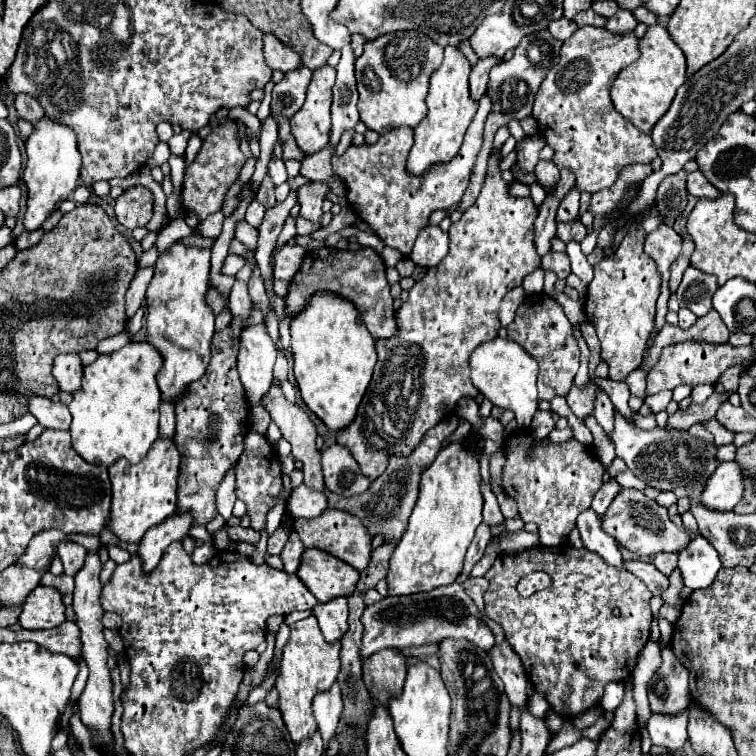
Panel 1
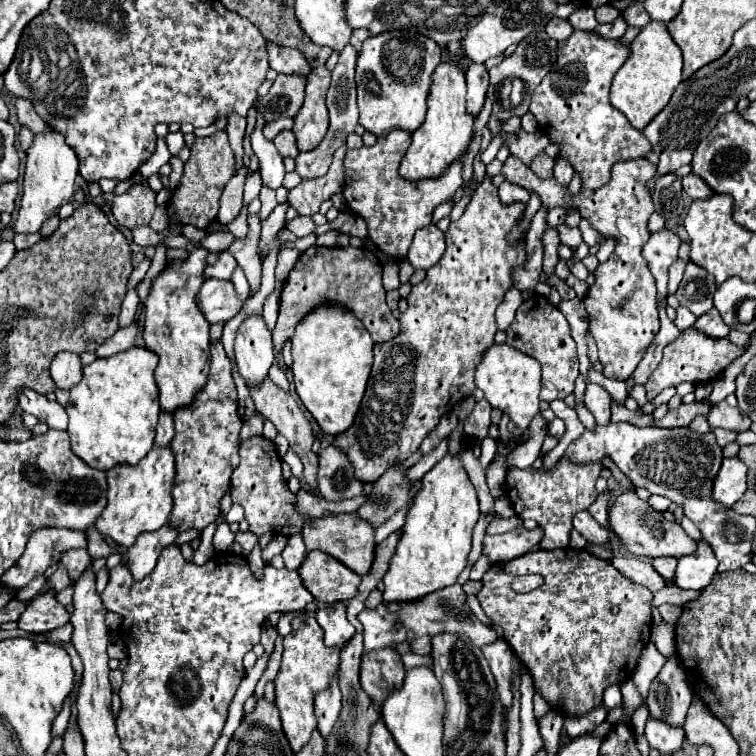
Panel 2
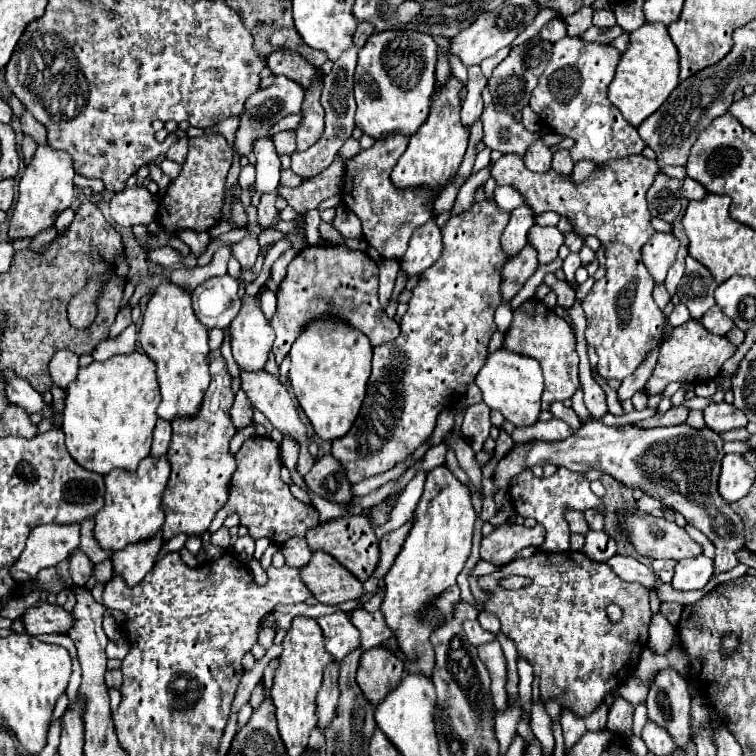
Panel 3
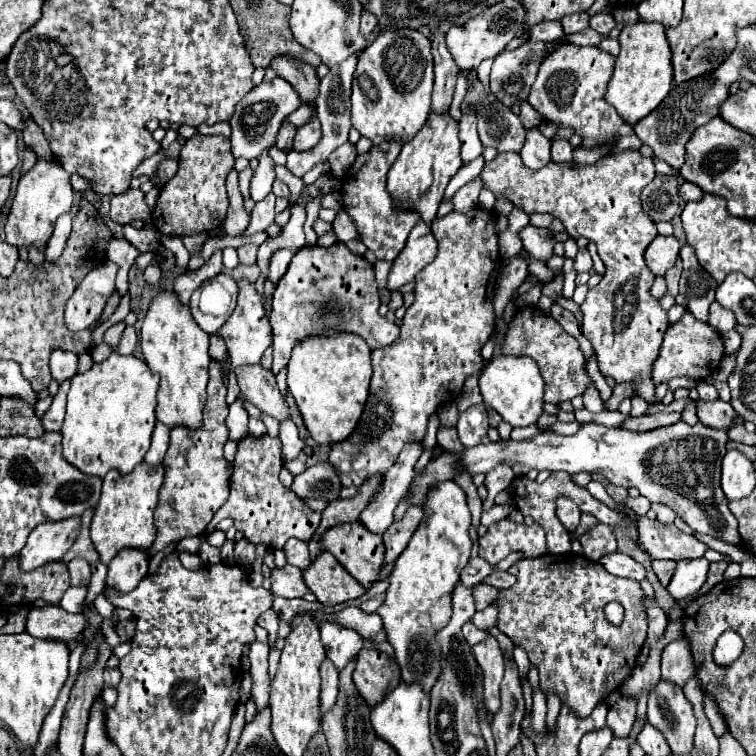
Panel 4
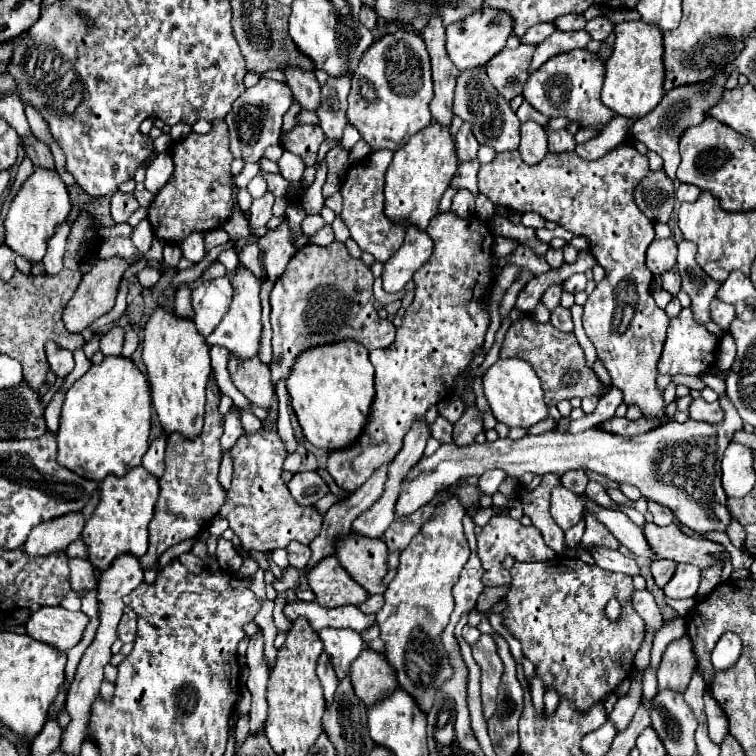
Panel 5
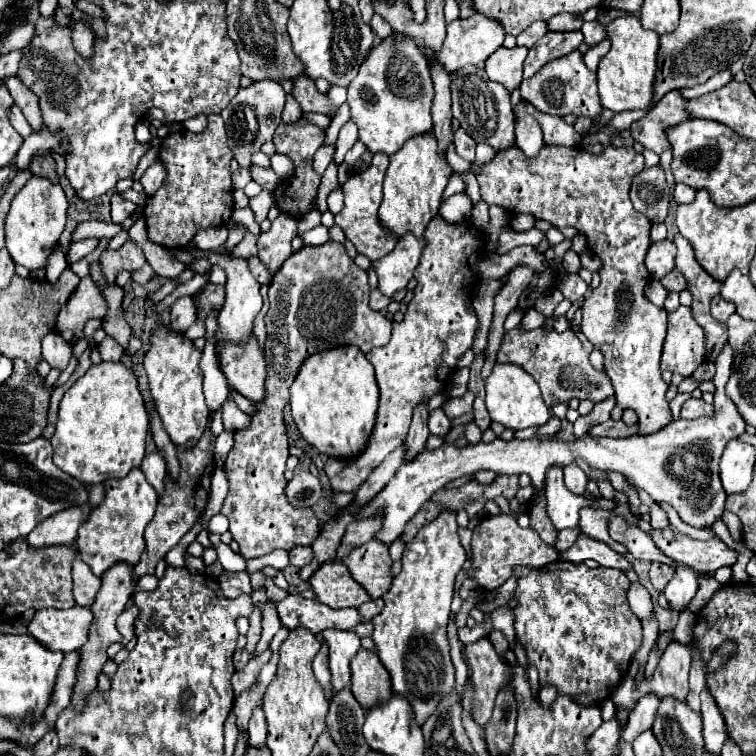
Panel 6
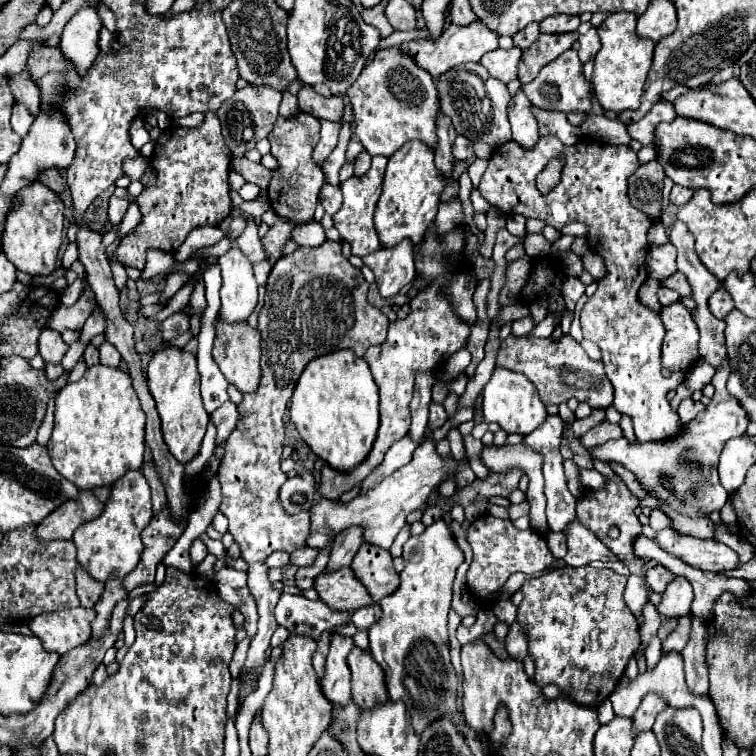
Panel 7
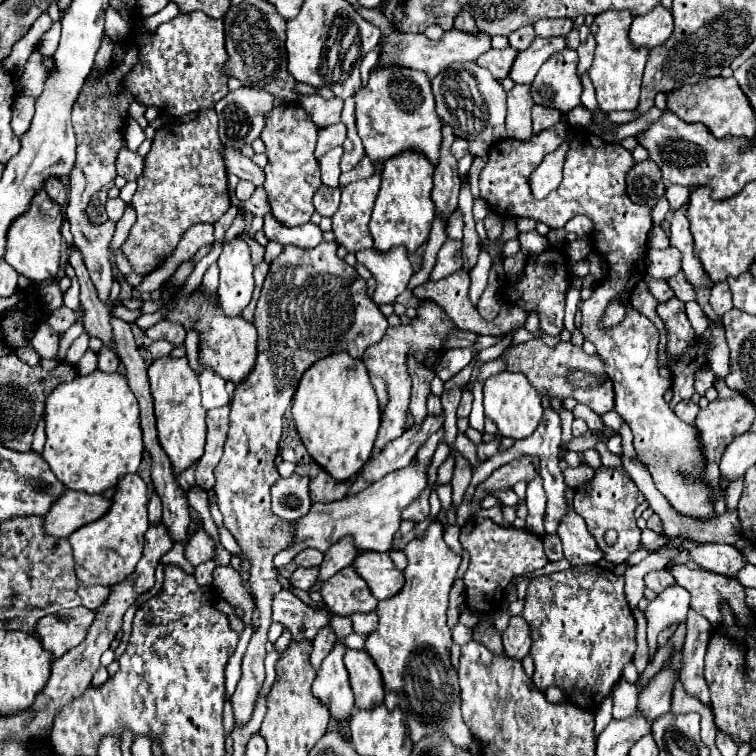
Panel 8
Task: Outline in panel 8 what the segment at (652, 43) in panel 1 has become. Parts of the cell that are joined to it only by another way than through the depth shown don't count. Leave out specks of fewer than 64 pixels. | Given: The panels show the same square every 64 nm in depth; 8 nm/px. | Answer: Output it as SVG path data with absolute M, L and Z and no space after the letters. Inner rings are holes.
M602 12L594 20L594 36L596 36L596 52L594 62L590 66L590 80L596 88L596 100L598 106L604 112L610 110L636 110L638 98L640 98L640 84L644 66L648 60L650 50L644 46L632 46L632 40L628 36L630 24L634 16L630 12Z

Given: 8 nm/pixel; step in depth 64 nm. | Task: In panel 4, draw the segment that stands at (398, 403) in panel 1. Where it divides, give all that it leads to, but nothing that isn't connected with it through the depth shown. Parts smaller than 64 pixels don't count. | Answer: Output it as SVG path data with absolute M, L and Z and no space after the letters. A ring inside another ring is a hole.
M472 208L468 214L450 212L432 222L432 232L438 240L438 256L428 268L416 274L414 304L406 310L400 326L400 336L392 344L372 352L372 382L370 396L360 416L356 430L342 442L332 444L330 462L340 472L344 486L360 486L378 472L386 472L396 464L400 450L410 442L422 442L428 430L428 420L442 404L456 402L462 394L464 380L484 368L480 354L482 346L494 334L494 292L496 278L502 266L498 252L498 218L492 210Z

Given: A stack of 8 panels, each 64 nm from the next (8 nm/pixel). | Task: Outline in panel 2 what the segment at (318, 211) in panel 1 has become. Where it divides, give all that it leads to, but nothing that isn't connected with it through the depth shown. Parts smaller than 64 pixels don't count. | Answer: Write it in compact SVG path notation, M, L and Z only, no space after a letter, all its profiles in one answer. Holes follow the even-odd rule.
M342 144L334 152L334 160L332 160L332 166L330 166L326 176L322 176L320 180L302 180L302 184L298 184L296 188L292 188L288 192L288 202L298 210L298 214L312 216L320 210L320 204L324 200L328 200L336 192L342 192L342 186L344 186L344 166L342 166L344 154L346 154L346 144Z

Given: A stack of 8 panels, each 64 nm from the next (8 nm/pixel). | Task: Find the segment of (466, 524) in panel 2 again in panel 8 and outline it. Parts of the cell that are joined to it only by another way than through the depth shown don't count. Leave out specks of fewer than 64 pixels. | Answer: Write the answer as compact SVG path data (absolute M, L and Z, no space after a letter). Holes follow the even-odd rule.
M432 522L422 538L410 540L404 546L408 566L404 570L402 590L378 602L378 628L366 638L366 652L382 672L388 708L400 706L412 736L412 742L422 740L436 728L448 730L448 738L464 748L472 746L472 734L460 716L458 672L450 664L450 628L446 628L448 594L456 578L462 558L442 540L444 526Z

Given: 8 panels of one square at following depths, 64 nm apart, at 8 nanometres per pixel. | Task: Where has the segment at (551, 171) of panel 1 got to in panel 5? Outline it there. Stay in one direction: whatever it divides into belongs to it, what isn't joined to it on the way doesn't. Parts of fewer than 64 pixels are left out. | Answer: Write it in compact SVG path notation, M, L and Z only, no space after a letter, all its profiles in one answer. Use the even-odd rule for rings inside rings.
M524 122L522 124L522 140L520 140L520 154L522 160L530 166L540 164L548 154L548 138L544 128L536 122Z

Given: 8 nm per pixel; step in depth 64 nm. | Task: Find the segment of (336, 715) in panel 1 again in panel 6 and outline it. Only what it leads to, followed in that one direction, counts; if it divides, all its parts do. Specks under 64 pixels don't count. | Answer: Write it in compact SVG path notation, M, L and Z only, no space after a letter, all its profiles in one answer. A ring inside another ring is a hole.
M322 644L320 652L316 654L316 658L314 658L314 662L312 662L312 668L314 668L314 674L316 674L318 682L320 682L322 688L324 688L326 698L330 700L330 696L332 696L332 682L330 682L332 676L330 676L330 668L328 668L328 646L326 646L326 644Z

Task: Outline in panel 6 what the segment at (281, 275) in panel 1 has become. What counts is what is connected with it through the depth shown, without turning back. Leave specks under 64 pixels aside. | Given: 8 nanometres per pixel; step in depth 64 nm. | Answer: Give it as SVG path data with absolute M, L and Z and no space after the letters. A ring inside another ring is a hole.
M280 214L268 232L262 232L258 238L258 258L266 264L270 274L274 276L278 268L292 254L292 238L298 234L296 220L292 216Z

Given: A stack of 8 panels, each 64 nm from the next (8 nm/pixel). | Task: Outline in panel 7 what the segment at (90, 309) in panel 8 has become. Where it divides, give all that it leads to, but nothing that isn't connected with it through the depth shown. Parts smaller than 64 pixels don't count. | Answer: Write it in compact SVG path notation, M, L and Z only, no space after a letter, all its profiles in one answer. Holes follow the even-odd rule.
M96 308L82 328L80 342L86 344L86 338L94 338L94 334L102 334L102 332L104 332L104 312L100 308Z

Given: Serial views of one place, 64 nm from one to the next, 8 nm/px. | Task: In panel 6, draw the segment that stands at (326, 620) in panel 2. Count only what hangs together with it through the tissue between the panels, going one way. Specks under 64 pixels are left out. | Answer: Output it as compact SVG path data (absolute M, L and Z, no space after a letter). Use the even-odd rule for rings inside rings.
M324 630L322 638L330 648L330 672L336 692L350 684L350 660L360 650L360 638L352 630Z

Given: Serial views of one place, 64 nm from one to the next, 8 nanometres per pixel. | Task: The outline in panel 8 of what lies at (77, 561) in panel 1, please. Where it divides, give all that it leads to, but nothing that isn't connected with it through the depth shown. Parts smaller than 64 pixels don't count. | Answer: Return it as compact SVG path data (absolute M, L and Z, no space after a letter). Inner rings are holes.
M84 584L78 586L78 596L82 598L82 606L90 610L96 610L108 598L108 594L110 594L108 586L84 586Z

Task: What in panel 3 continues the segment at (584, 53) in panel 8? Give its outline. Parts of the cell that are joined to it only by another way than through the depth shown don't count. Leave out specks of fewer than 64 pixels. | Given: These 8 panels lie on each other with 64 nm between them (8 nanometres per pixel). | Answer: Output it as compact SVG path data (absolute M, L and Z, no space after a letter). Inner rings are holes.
M604 8L596 10L594 12L594 24L602 26L602 28L610 28L610 26L616 24L616 16L614 16L612 10L604 10Z

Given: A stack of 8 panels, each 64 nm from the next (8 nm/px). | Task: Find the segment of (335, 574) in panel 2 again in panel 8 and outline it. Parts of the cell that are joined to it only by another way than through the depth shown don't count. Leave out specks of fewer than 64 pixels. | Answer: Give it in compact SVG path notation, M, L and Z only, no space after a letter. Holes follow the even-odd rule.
M352 566L336 572L320 586L322 600L332 614L350 616L354 612L376 610L376 598L370 594L368 584L356 574Z

